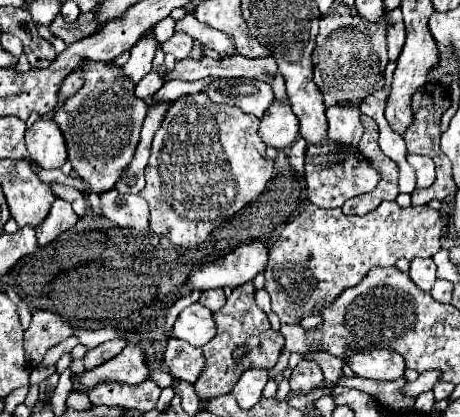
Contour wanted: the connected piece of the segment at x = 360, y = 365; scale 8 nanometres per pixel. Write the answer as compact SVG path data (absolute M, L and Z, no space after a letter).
M347 350L345 364L357 376L371 380L395 380L405 370L405 362L393 350Z

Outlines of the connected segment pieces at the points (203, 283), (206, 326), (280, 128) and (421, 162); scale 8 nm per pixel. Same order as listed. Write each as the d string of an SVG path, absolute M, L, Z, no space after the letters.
M261 242L243 244L235 252L219 258L219 262L201 266L189 276L181 286L181 294L187 296L191 290L211 290L211 288L237 288L253 280L259 272L265 270L269 260L269 248Z
M199 302L185 308L173 326L173 338L185 340L195 348L205 346L217 334L217 326L213 322L213 312L201 306Z
M275 100L269 110L265 110L261 118L259 134L267 146L273 148L287 148L299 134L299 120L291 112L289 102Z
M409 154L407 156L409 164L417 170L417 182L421 182L421 188L427 188L435 182L435 166L433 160L426 156Z

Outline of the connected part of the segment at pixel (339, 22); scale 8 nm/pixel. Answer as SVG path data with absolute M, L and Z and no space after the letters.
M339 4L333 12L319 20L313 66L315 82L325 98L325 106L359 106L369 94L379 92L385 86L387 62L385 16L375 24L365 22L365 18L357 18L357 12L353 8Z

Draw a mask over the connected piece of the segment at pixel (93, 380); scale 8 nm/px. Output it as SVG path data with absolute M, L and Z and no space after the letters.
M127 344L119 356L101 364L99 368L95 368L91 372L79 374L77 378L81 378L81 382L85 386L97 386L97 382L105 382L105 380L141 384L141 382L149 380L149 374L151 372L147 368L147 358L145 358L141 346Z

